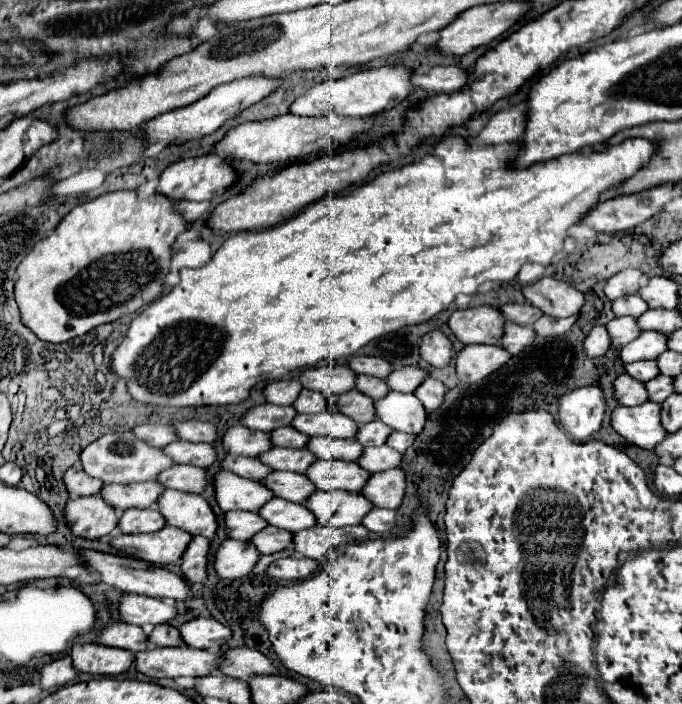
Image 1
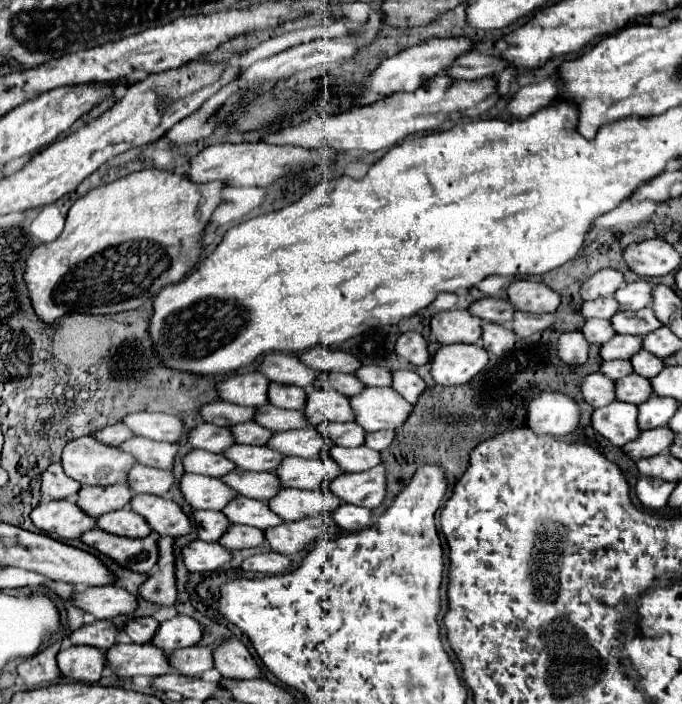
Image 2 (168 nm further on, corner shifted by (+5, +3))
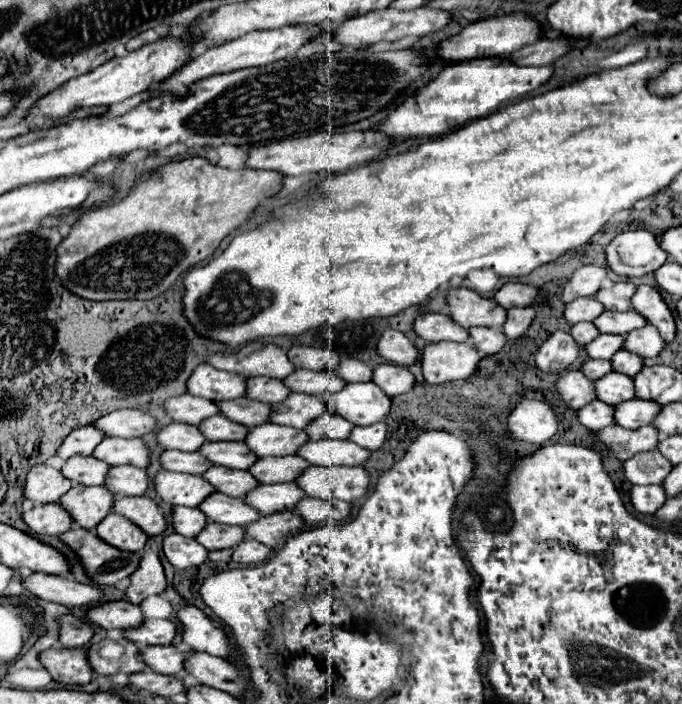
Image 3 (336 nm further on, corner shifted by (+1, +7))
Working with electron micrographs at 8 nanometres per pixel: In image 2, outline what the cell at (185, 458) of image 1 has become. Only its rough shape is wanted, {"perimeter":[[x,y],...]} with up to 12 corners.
{"perimeter":[[132,437],[120,449],[142,465],[172,469],[180,447]]}

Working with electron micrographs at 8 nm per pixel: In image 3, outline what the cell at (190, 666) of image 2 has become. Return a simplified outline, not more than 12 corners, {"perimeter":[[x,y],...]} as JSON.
{"perimeter":[[174,645],[140,649],[140,661],[162,675],[184,669],[186,655]]}

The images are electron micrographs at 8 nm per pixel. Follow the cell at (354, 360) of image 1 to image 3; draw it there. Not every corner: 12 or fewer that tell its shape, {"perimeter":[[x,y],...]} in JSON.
{"perimeter":[[294,345],[288,359],[302,369],[334,369],[340,359],[322,347]]}

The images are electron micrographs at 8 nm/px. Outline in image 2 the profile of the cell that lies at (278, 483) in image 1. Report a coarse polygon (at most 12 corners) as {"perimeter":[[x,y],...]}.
{"perimeter":[[244,469],[224,475],[222,481],[238,495],[270,501],[282,489],[274,473]]}

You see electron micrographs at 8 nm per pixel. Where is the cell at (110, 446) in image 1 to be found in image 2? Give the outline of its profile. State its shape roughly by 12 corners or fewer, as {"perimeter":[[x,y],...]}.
{"perimeter":[[94,437],[70,441],[62,453],[68,477],[82,485],[128,479],[138,461]]}

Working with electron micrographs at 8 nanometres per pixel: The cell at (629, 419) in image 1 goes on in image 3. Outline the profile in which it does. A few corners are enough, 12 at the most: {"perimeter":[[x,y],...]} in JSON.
{"perimeter":[[592,401],[576,411],[578,421],[600,431],[614,425],[614,407]]}

